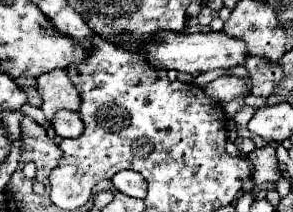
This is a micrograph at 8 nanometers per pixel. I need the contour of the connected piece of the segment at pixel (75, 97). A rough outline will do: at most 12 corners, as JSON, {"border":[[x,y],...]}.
{"border":[[67,69],[37,77],[45,119],[61,109],[79,111],[81,95]]}

